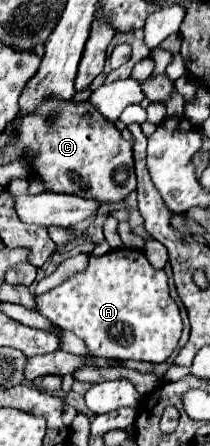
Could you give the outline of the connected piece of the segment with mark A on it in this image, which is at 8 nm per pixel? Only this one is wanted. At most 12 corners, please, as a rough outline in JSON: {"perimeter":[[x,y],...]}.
{"perimeter":[[142,250],[36,298],[98,358],[164,362],[182,320]]}

